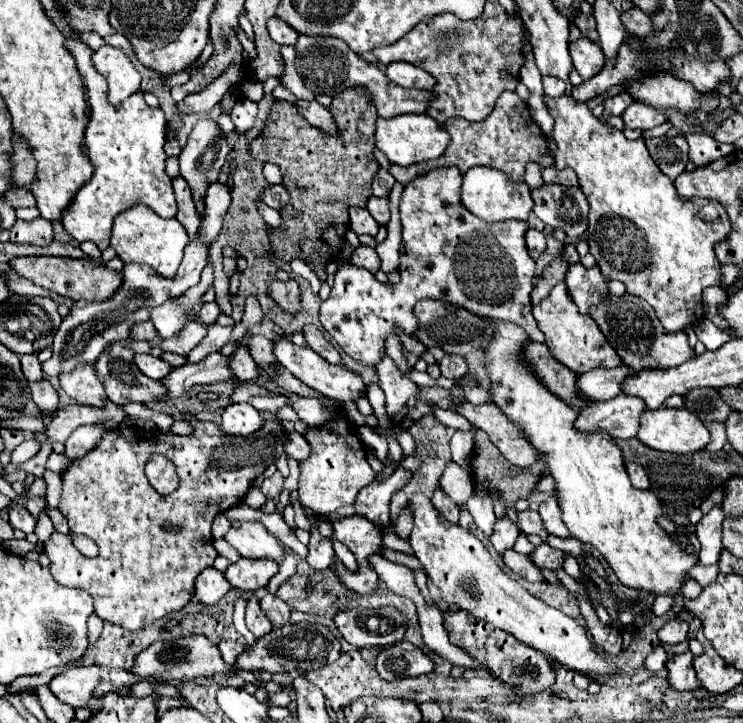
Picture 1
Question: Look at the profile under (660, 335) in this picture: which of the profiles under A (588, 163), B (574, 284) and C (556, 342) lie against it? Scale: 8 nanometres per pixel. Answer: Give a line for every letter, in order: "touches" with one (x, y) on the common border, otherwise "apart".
A: touches (655, 313)
B: touches (596, 303)
C: touches (606, 339)

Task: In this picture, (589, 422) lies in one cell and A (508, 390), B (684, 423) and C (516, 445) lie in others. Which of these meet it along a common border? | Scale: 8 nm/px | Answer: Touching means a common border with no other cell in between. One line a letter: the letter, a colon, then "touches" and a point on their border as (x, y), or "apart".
A: touches (588, 431)
B: touches (639, 422)
C: apart

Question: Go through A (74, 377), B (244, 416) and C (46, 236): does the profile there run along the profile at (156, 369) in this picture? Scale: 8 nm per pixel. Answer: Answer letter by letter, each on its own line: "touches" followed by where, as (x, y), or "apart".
A: apart
B: apart
C: apart

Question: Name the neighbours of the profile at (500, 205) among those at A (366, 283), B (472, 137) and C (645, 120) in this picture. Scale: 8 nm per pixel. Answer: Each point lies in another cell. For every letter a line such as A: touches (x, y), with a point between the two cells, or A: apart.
A: touches (476, 215)
B: touches (495, 169)
C: apart

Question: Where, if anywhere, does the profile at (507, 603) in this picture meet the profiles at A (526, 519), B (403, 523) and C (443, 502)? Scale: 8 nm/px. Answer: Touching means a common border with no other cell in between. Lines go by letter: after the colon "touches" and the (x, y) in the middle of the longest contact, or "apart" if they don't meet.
A: apart
B: touches (413, 520)
C: touches (441, 513)

